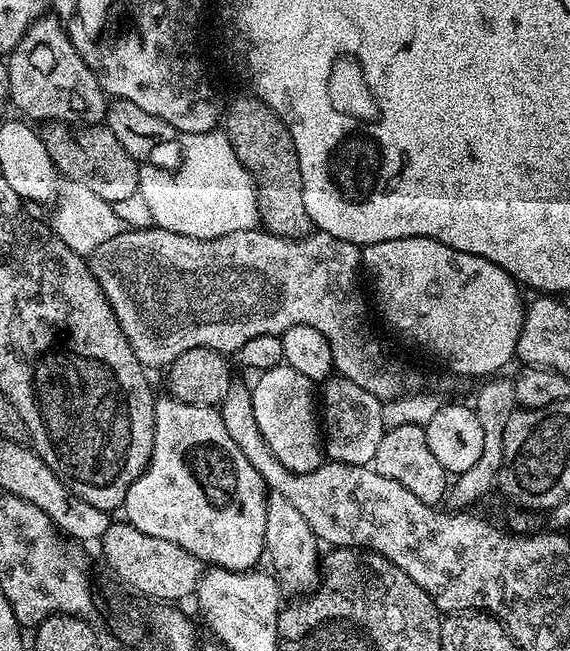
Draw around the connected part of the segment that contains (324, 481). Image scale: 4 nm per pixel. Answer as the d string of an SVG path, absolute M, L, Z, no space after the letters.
M233 386L228 391L222 415L226 434L230 434L238 450L246 454L246 462L258 470L271 491L282 494L282 498L298 509L298 514L302 514L312 527L317 541L324 543L325 540L332 548L355 549L359 546L386 557L430 594L441 614L479 611L480 600L476 600L476 592L488 596L488 588L476 584L476 580L488 580L488 572L468 572L468 544L480 540L480 548L472 548L472 552L480 552L480 560L484 560L484 540L488 540L491 521L472 516L470 512L436 512L440 510L414 498L406 486L378 474L371 466L325 462L312 472L286 470L286 466L274 458L254 422L252 393L247 387Z

